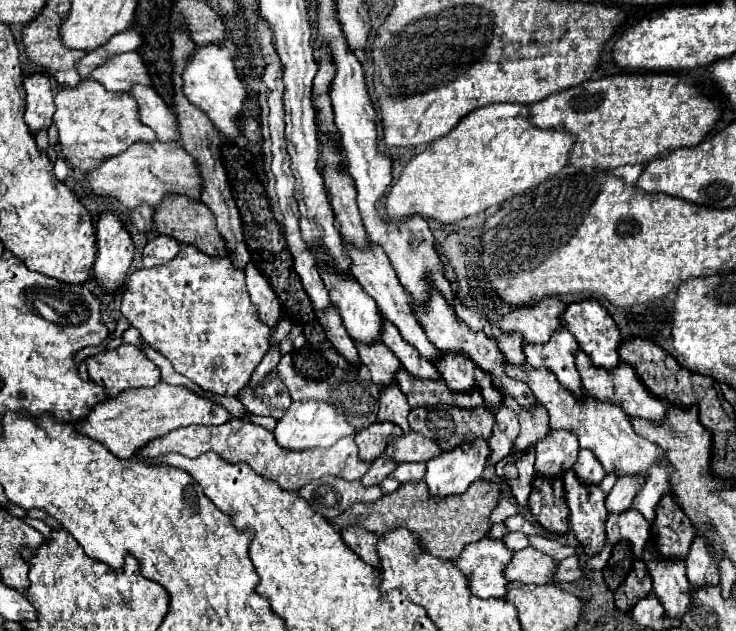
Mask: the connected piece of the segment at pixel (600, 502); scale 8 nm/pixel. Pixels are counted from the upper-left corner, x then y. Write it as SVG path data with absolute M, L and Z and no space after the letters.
M567 470L563 482L567 506L571 510L571 530L579 540L583 552L587 556L597 556L605 546L605 494L599 486L579 486L571 470Z

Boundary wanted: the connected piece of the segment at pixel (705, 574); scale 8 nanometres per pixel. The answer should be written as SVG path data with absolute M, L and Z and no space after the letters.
M703 538L693 540L689 556L685 560L685 568L687 568L687 578L695 590L701 586L719 584L719 572L715 570L715 562L707 558L707 546L703 546Z

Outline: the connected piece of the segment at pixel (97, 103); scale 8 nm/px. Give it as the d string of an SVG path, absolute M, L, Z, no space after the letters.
M93 78L81 80L77 86L61 86L55 94L57 112L53 124L59 130L59 150L79 170L91 170L107 156L127 150L133 142L155 140L155 132L137 116L137 102L127 92L109 92Z

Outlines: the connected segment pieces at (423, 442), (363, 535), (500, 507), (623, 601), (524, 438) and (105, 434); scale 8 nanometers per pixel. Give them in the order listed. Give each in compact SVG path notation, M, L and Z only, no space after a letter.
M417 432L399 436L385 448L385 456L393 458L395 462L427 462L431 458L437 458L439 454L439 446Z
M347 528L341 532L343 534L343 540L345 544L359 556L363 558L367 564L371 566L379 566L379 554L377 554L377 542L379 538L367 530L361 530L361 528Z
M501 498L501 500L499 500L499 504L495 506L495 510L491 512L491 524L505 522L505 518L509 518L509 516L515 516L517 512L519 512L517 504L513 504L513 502L509 502L509 500Z
M637 560L633 564L631 574L627 576L627 580L615 590L615 606L621 612L629 612L639 600L645 598L647 594L651 594L649 590L649 572L643 560Z
M505 394L505 406L509 406L521 424L521 434L515 440L513 452L525 452L527 448L535 446L539 440L543 440L549 434L549 414L547 410L543 410L543 406L539 406L539 410L529 412L523 410L521 406L517 406L517 402Z
M159 382L155 388L129 388L115 398L107 398L99 402L83 420L75 422L75 430L81 434L99 440L105 448L109 448L119 458L131 458L139 448L147 442L167 436L169 432L191 426L191 424L223 424L231 420L231 414L211 400L197 396L189 388L171 386Z

